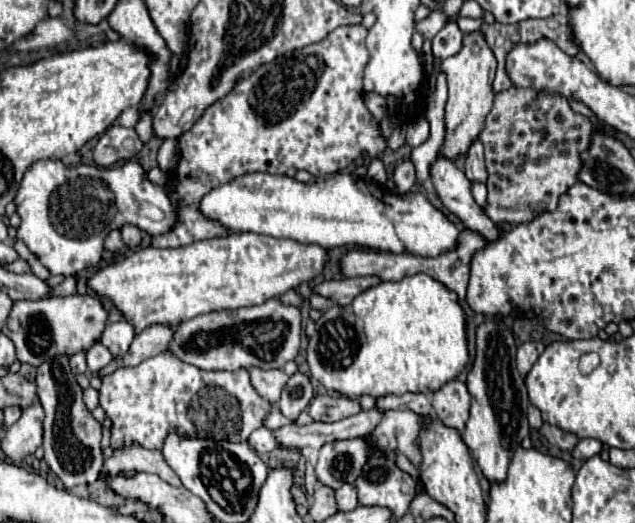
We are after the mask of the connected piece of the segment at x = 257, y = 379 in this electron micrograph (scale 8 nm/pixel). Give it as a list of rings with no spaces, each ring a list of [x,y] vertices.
[[[249,369],[249,375],[251,375],[251,383],[257,389],[257,393],[263,399],[267,399],[271,405],[275,405],[279,401],[281,391],[283,391],[283,387],[287,385],[287,379],[289,379],[289,375],[279,371],[279,369],[269,369],[269,371]]]

